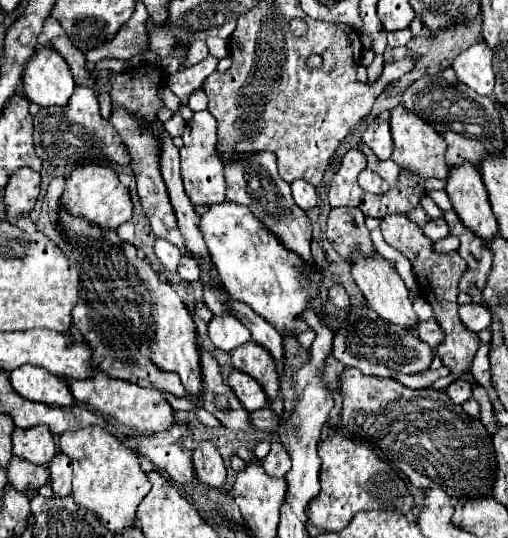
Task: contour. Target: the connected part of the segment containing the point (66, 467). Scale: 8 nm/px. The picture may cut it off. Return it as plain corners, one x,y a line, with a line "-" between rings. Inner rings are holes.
58,453
50,463
50,483
52,483
52,491
54,497
66,497
70,495
70,485
72,485
72,465
70,459
62,453

